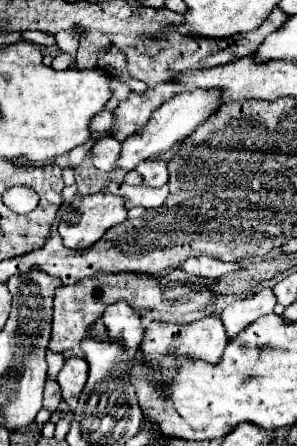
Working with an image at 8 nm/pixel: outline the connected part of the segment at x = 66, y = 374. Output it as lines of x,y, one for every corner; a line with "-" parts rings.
67,358
63,370
57,376
57,382
63,390
63,400
71,410
75,410
79,394
87,382
87,362
85,358

